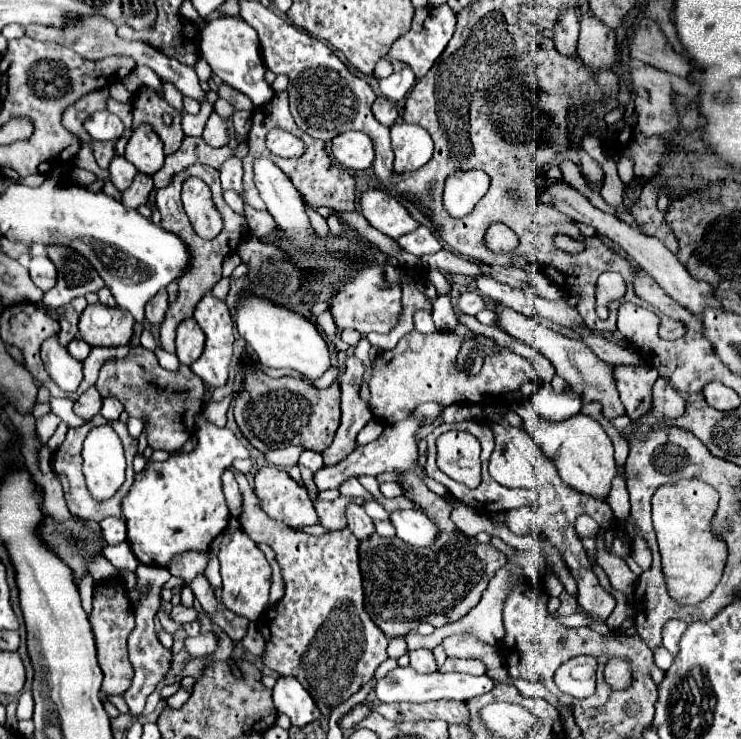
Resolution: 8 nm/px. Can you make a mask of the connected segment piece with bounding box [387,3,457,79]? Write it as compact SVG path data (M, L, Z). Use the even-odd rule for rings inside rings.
M447 3L443 5L437 5L437 7L423 7L423 9L415 9L415 17L411 21L411 29L409 33L405 33L401 39L397 39L393 43L393 47L389 49L387 57L389 61L401 61L401 63L407 63L409 69L413 69L415 77L421 79L429 69L431 65L435 63L435 59L443 53L443 49L447 47L449 39L453 37L453 31L455 31L455 13L453 9L449 9Z

